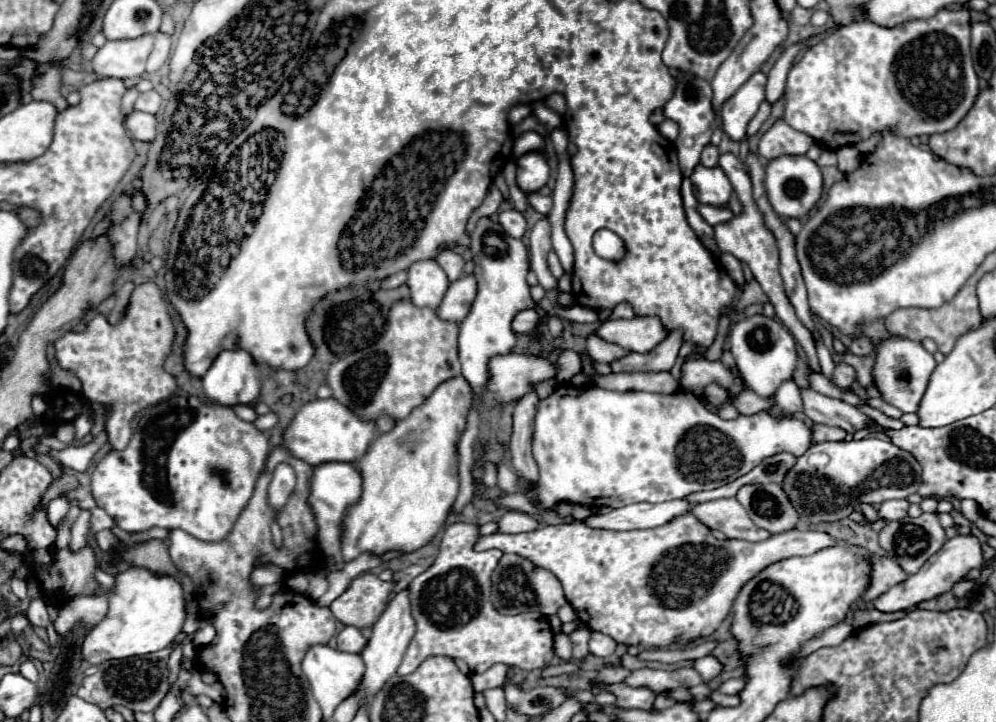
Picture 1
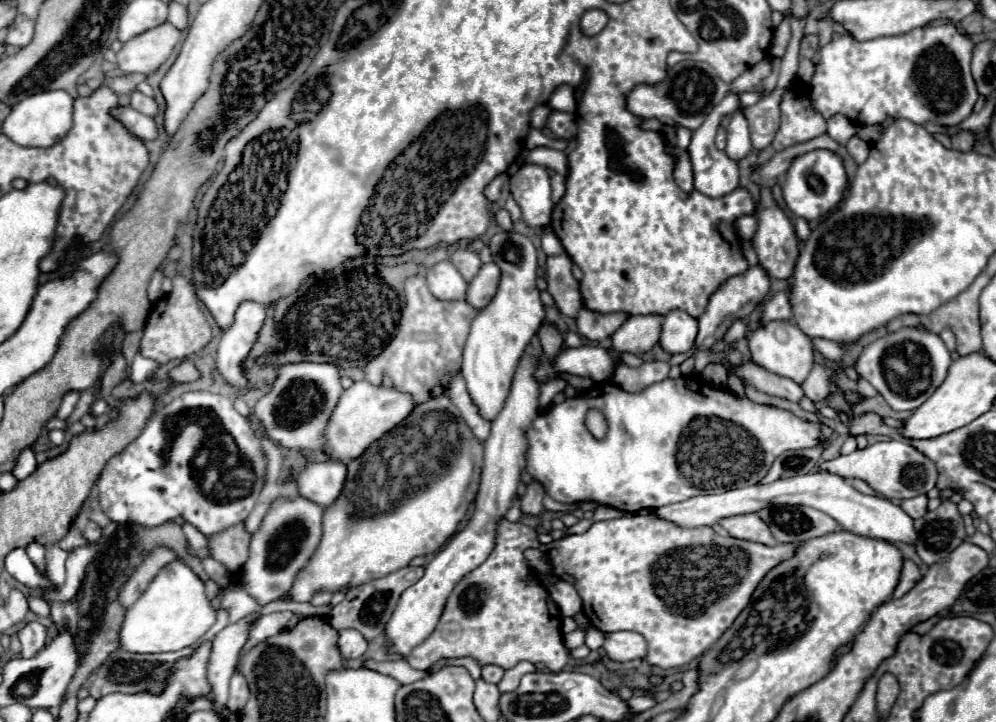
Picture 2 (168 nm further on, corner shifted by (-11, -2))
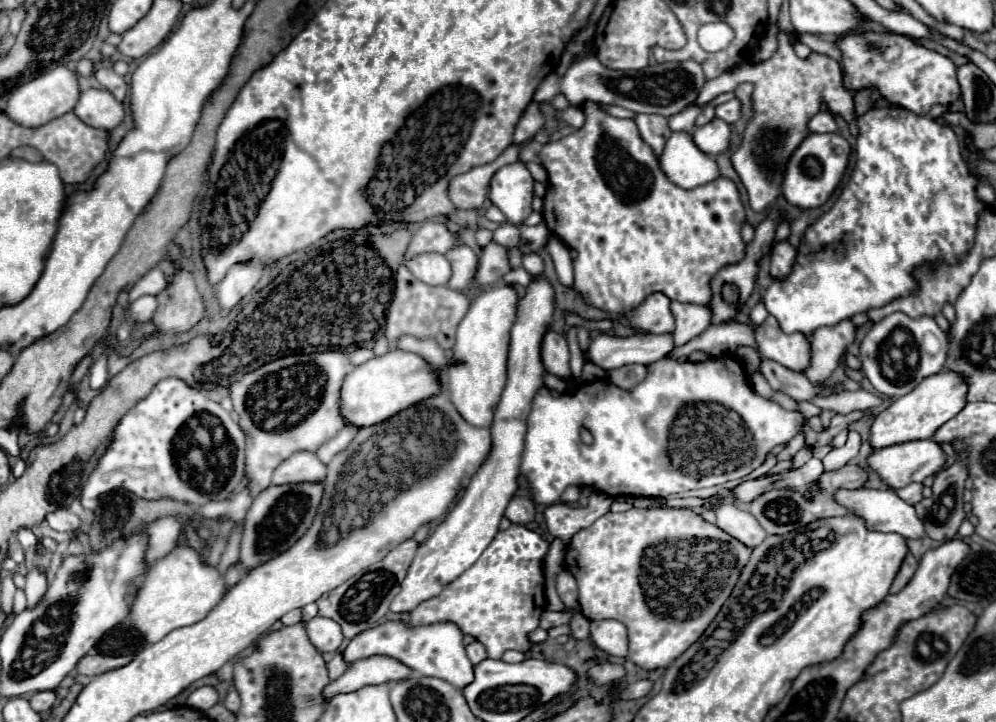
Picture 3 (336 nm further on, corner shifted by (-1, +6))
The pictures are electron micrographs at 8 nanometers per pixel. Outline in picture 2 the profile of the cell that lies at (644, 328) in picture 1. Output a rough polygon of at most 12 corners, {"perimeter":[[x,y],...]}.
{"perimeter":[[684,311],[664,315],[660,347],[686,353],[696,337],[696,319]]}

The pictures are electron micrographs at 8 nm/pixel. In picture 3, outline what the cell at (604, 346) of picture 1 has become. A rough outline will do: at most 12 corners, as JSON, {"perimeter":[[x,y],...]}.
{"perimeter":[[648,295],[626,319],[648,333],[676,327],[670,299]]}

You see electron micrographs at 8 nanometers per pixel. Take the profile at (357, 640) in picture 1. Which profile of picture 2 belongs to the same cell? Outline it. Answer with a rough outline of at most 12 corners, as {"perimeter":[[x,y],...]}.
{"perimeter":[[356,629],[340,631],[342,657],[358,659],[368,641]]}

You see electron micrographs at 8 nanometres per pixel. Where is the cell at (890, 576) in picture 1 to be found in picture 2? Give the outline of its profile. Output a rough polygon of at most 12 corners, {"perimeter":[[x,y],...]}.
{"perimeter":[[904,561],[892,599],[906,595],[922,579],[914,561]]}

